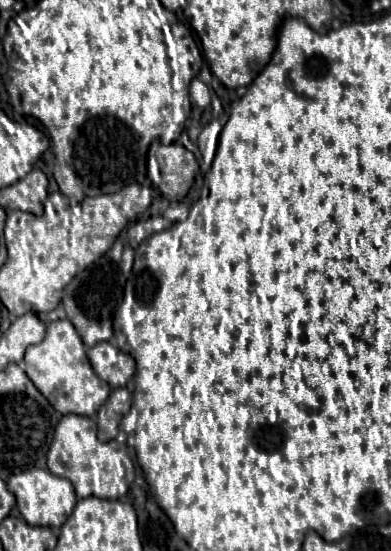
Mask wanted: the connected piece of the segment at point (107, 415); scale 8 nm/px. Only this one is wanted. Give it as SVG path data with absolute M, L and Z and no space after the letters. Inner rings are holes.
M115 388L110 393L107 402L97 412L97 424L99 426L99 440L107 442L113 440L119 432L121 418L129 412L132 404L132 397L127 388ZM121 390L121 392L115 392Z

